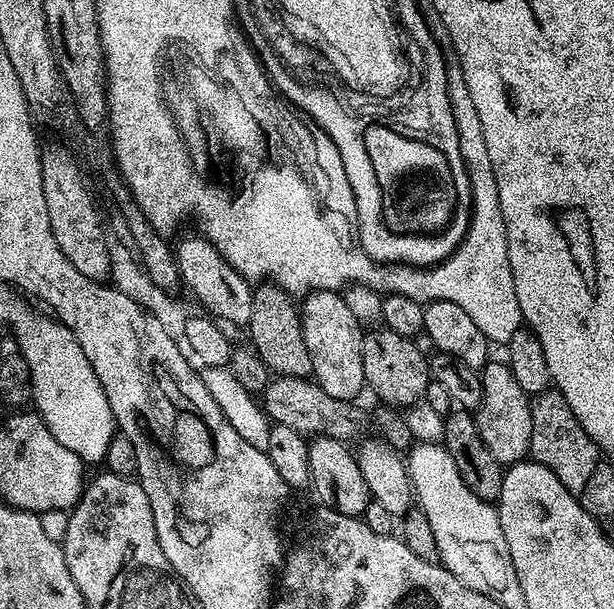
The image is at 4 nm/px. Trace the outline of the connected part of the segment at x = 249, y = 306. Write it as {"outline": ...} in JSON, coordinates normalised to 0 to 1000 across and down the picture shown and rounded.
{"outline":[[[319,383],[313,392],[298,392],[288,399],[285,425],[292,432],[292,455],[296,470],[305,470],[318,483],[318,491],[332,504],[339,519],[366,529],[379,527],[391,540],[401,539],[409,529],[412,514],[412,471],[373,429],[350,407],[349,399],[329,384]]]}

